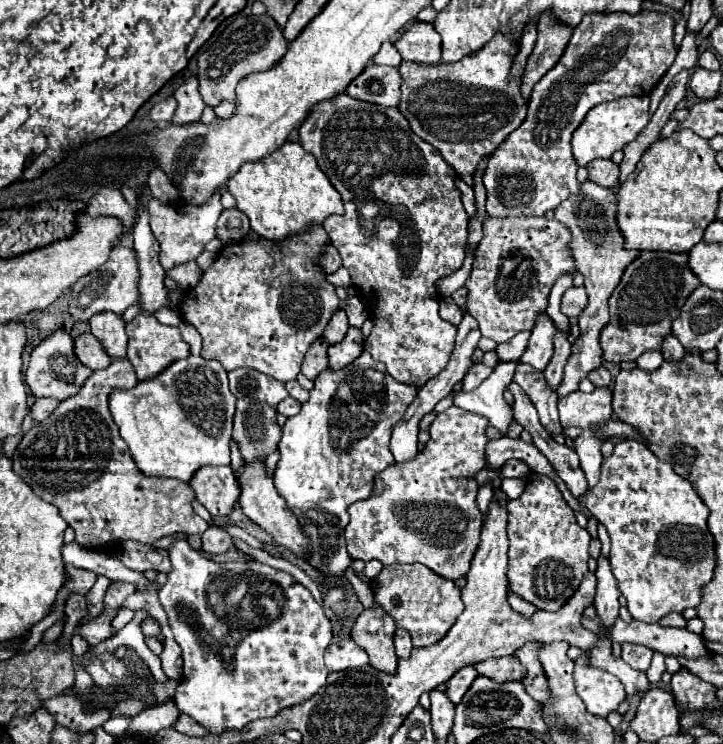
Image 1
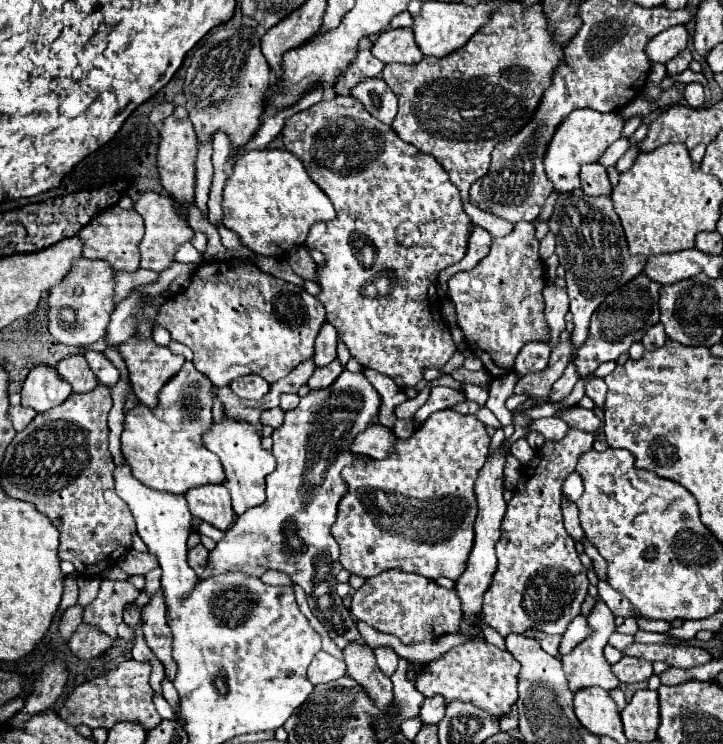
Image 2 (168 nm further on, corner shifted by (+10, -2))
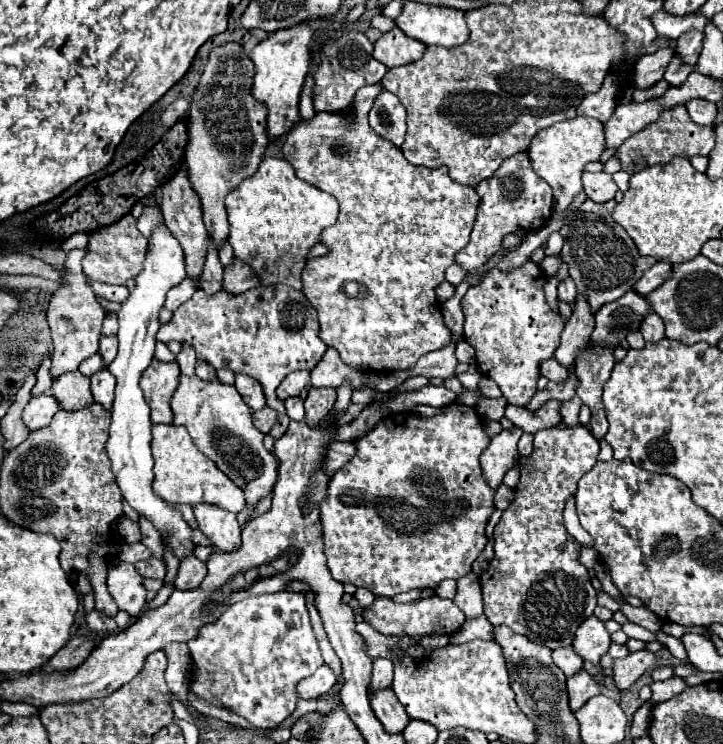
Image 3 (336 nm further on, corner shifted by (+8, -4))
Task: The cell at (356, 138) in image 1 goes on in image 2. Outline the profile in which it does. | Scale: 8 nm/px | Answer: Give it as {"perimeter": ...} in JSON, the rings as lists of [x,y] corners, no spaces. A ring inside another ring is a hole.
{"perimeter":[[[335,96],[333,100],[321,100],[315,106],[287,118],[285,128],[283,128],[283,144],[285,144],[285,150],[289,150],[293,156],[297,156],[303,162],[311,180],[329,196],[329,200],[333,202],[333,206],[337,210],[337,218],[333,222],[313,224],[313,228],[309,230],[309,236],[305,240],[307,248],[315,248],[325,256],[325,260],[321,264],[317,264],[317,280],[315,282],[319,284],[321,292],[315,298],[325,306],[327,322],[337,328],[339,340],[349,348],[351,356],[363,368],[371,368],[371,370],[377,370],[377,372],[393,378],[395,384],[401,388],[415,388],[417,382],[423,380],[423,368],[443,368],[447,364],[447,360],[453,356],[453,352],[457,350],[453,344],[453,336],[451,336],[445,320],[441,318],[441,312],[439,312],[441,304],[439,304],[439,298],[435,294],[439,272],[447,266],[457,264],[465,256],[467,240],[471,234],[471,220],[463,210],[463,202],[461,202],[457,188],[449,182],[447,172],[443,170],[443,166],[433,156],[423,154],[415,146],[403,142],[393,132],[391,126],[375,120],[365,110],[365,106],[359,100],[355,100],[353,96]]]}

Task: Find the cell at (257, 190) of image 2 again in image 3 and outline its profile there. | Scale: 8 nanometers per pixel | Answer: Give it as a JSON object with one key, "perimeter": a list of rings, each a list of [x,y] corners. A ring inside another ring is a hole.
{"perimeter":[[[263,158],[257,172],[245,178],[227,198],[229,242],[235,256],[255,270],[261,284],[289,284],[301,290],[301,270],[307,262],[307,252],[319,242],[323,228],[337,222],[337,200],[299,180],[293,166],[283,158]]]}

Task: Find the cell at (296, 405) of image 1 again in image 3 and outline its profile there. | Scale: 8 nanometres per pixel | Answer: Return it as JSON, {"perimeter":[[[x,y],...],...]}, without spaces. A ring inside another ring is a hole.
{"perimeter":[[[265,406],[259,412],[253,412],[253,424],[257,430],[261,430],[263,434],[267,434],[275,424],[277,424],[277,412],[271,410],[269,406]]]}

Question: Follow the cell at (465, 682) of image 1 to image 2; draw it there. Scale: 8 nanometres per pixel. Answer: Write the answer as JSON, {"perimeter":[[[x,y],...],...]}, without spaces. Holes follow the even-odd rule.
{"perimeter":[[[433,696],[433,698],[427,698],[423,704],[421,704],[421,712],[419,712],[419,720],[427,726],[431,724],[439,724],[439,720],[445,716],[445,706],[443,706],[443,700],[441,696]]]}

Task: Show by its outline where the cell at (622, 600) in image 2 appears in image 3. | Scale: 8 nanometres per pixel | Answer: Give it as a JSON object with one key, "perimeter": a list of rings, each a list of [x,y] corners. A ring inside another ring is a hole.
{"perimeter":[[[659,630],[655,635],[656,639],[664,643],[674,657],[685,664],[688,663],[686,650],[680,639],[667,635],[662,630]]]}

